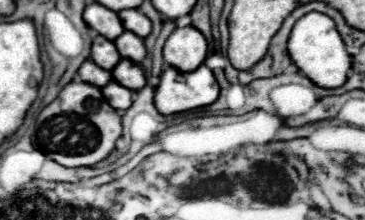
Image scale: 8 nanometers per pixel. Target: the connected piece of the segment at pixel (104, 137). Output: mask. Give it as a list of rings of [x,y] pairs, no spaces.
[[[70,81],[38,115],[34,145],[64,167],[90,167],[114,151],[114,143],[120,135],[120,115],[108,105],[102,91],[90,83]]]

